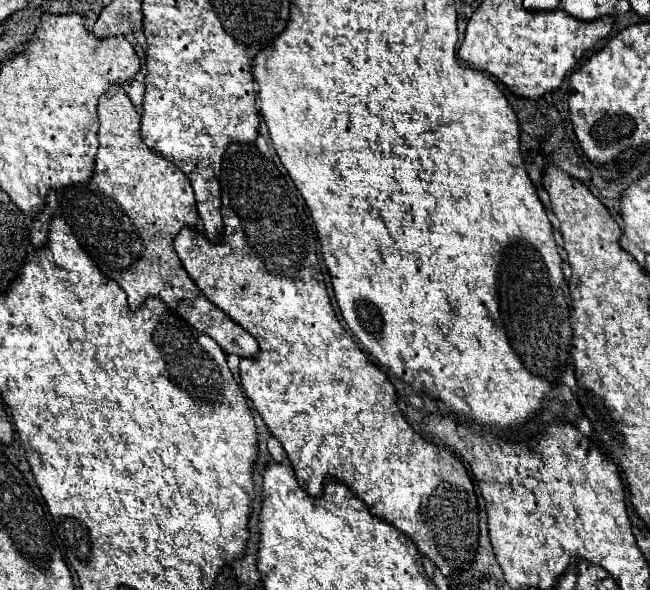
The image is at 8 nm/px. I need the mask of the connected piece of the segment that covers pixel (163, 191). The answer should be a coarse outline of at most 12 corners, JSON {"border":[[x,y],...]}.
{"border":[[120,84],[98,102],[92,180],[62,216],[128,304],[164,300],[224,352],[258,342],[194,284],[172,240],[190,180],[140,140]]}

